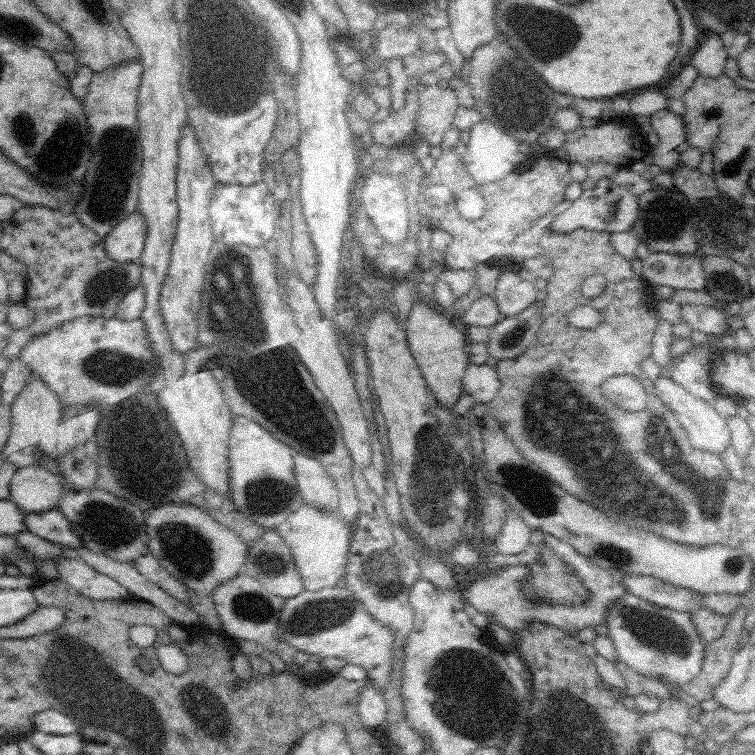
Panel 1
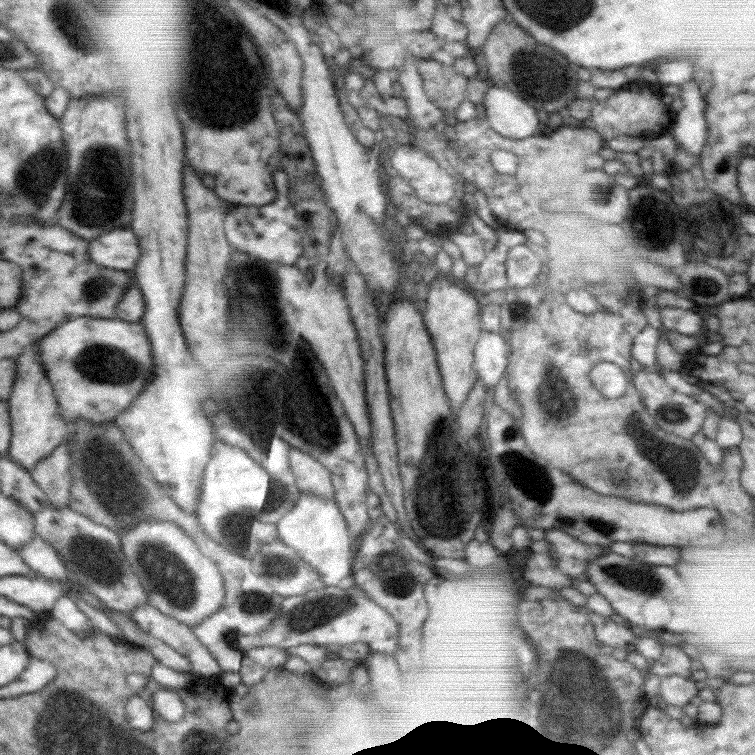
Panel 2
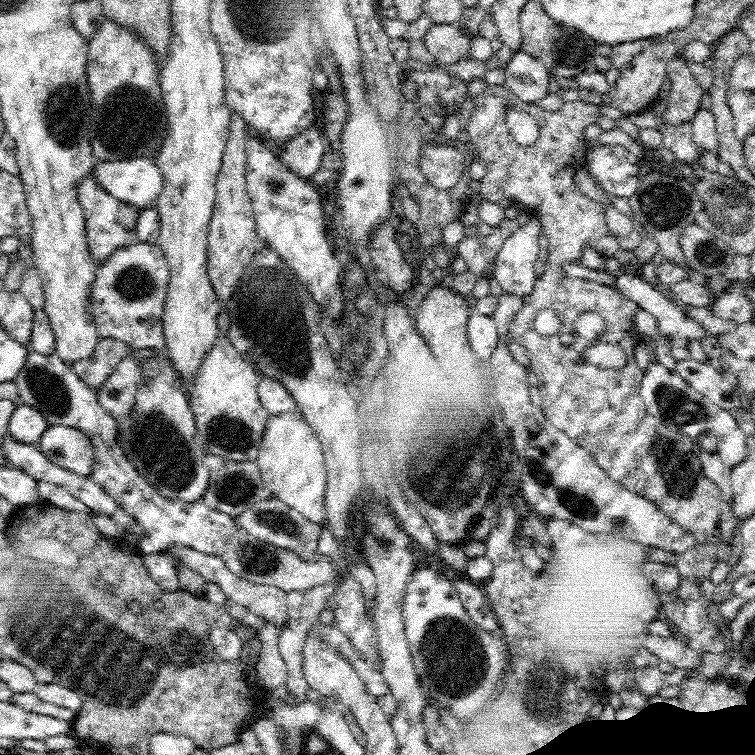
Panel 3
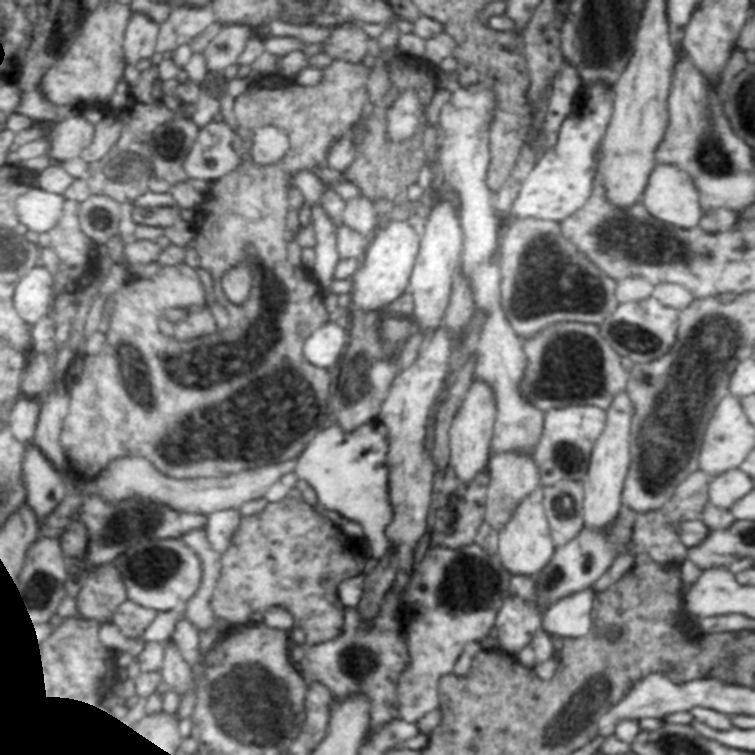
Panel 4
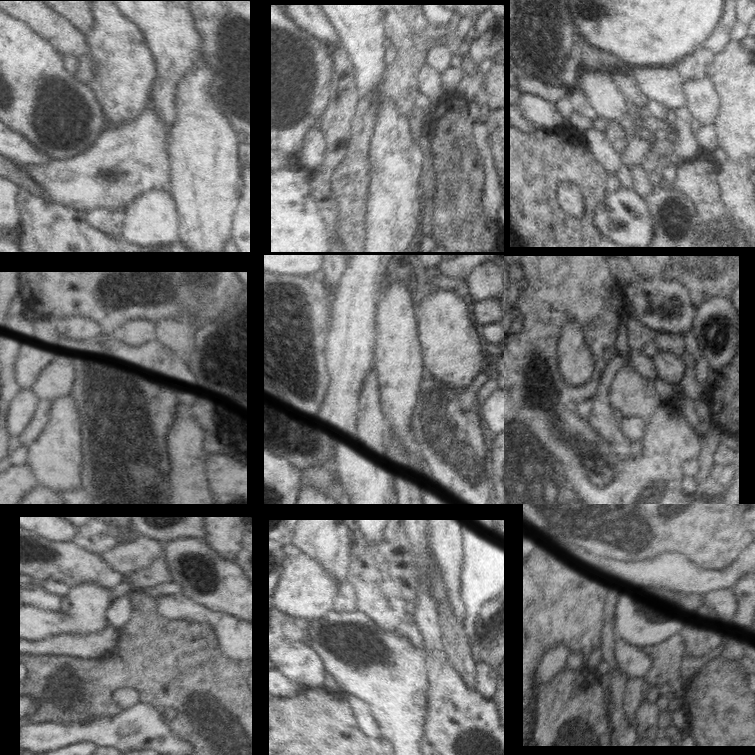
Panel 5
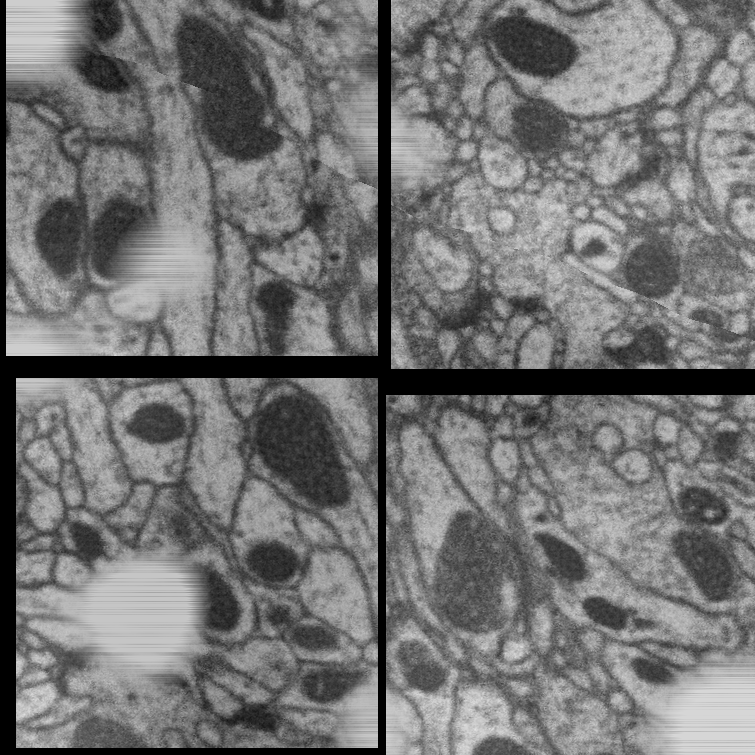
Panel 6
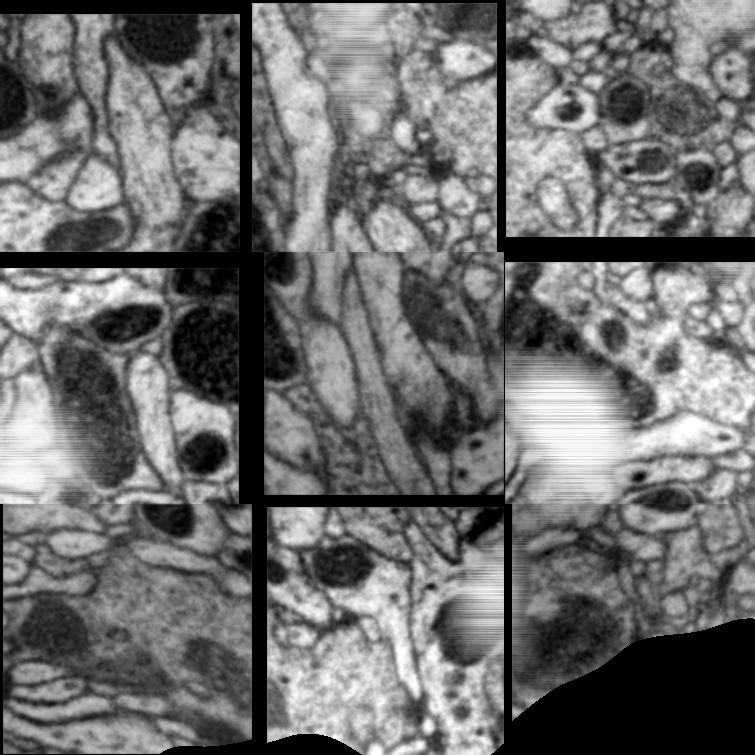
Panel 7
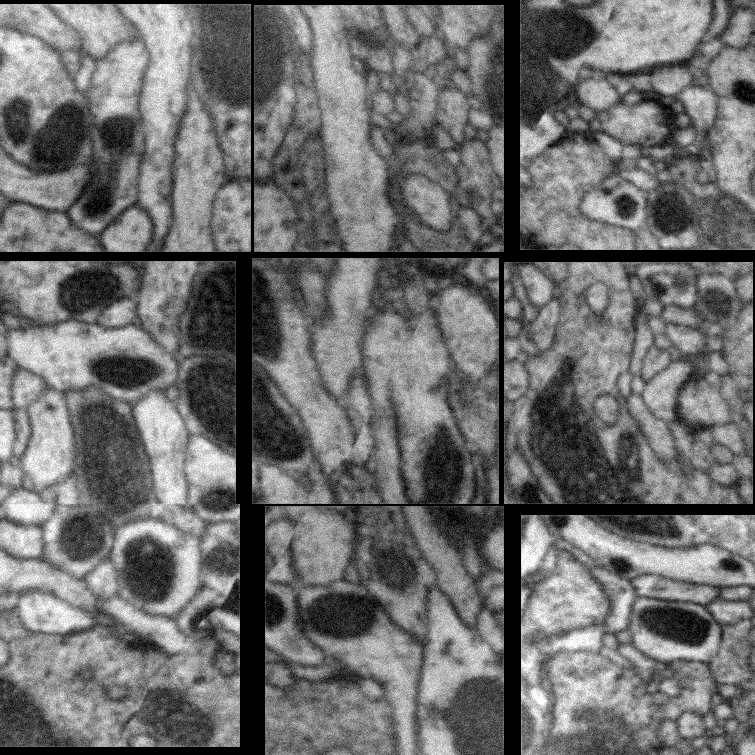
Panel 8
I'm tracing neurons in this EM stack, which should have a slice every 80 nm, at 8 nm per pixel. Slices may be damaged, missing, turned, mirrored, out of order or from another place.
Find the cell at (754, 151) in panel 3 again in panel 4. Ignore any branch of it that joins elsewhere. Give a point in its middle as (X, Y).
(71, 134)

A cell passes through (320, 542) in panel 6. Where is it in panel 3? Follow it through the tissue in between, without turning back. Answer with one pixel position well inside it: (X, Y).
(276, 399)

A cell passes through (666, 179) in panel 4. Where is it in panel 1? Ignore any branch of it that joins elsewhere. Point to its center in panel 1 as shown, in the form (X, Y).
(128, 242)

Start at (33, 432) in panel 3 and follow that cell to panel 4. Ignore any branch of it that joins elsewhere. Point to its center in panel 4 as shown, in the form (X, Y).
(726, 488)

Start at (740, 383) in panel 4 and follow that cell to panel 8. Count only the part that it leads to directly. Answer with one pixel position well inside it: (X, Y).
(27, 385)

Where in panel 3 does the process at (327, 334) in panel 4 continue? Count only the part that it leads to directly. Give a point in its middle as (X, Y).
(482, 332)

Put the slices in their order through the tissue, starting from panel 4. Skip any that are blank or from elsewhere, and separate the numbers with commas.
4, 5, 7, 8, 1, 2, 6, 3

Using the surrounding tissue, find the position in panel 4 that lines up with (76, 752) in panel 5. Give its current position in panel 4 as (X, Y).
(713, 720)

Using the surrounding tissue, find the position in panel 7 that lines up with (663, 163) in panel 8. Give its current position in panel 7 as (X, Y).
(614, 62)

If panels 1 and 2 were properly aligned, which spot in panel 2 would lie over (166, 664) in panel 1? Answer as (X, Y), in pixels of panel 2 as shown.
(164, 712)

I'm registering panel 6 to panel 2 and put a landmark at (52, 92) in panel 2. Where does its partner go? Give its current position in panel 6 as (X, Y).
(72, 127)

